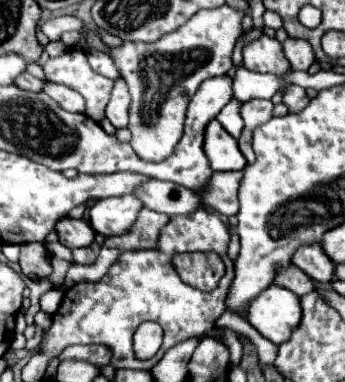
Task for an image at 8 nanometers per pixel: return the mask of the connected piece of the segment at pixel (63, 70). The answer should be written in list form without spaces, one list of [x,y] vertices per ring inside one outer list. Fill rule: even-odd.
[[[72,48],[58,58],[50,58],[44,64],[44,74],[50,82],[64,84],[80,92],[86,100],[86,114],[96,122],[104,120],[104,108],[114,88],[114,80],[96,74],[90,68],[84,50]]]

